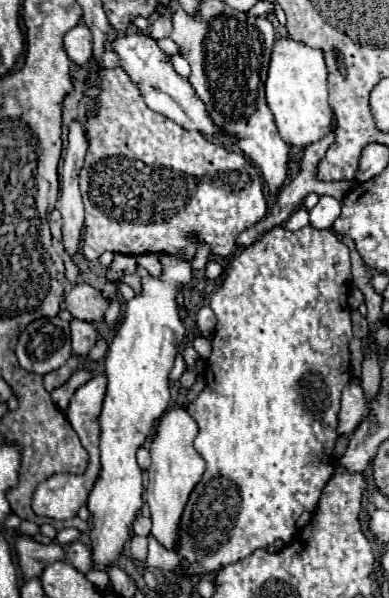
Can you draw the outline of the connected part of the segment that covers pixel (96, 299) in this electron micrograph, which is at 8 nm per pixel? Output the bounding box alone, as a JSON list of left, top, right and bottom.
[64,284,108,322]

